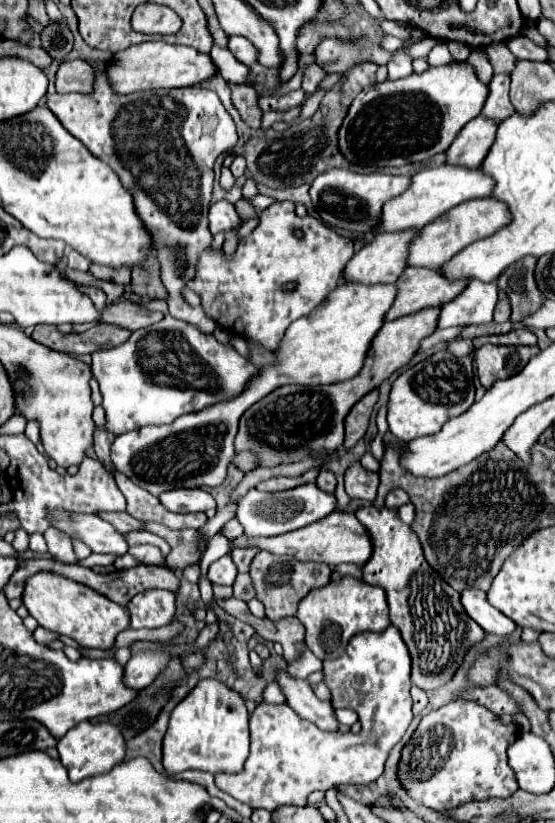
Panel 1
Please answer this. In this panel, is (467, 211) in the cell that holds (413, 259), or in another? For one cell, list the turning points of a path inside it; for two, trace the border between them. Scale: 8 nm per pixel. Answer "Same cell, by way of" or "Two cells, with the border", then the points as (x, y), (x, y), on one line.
Same cell, by way of (451, 229)

